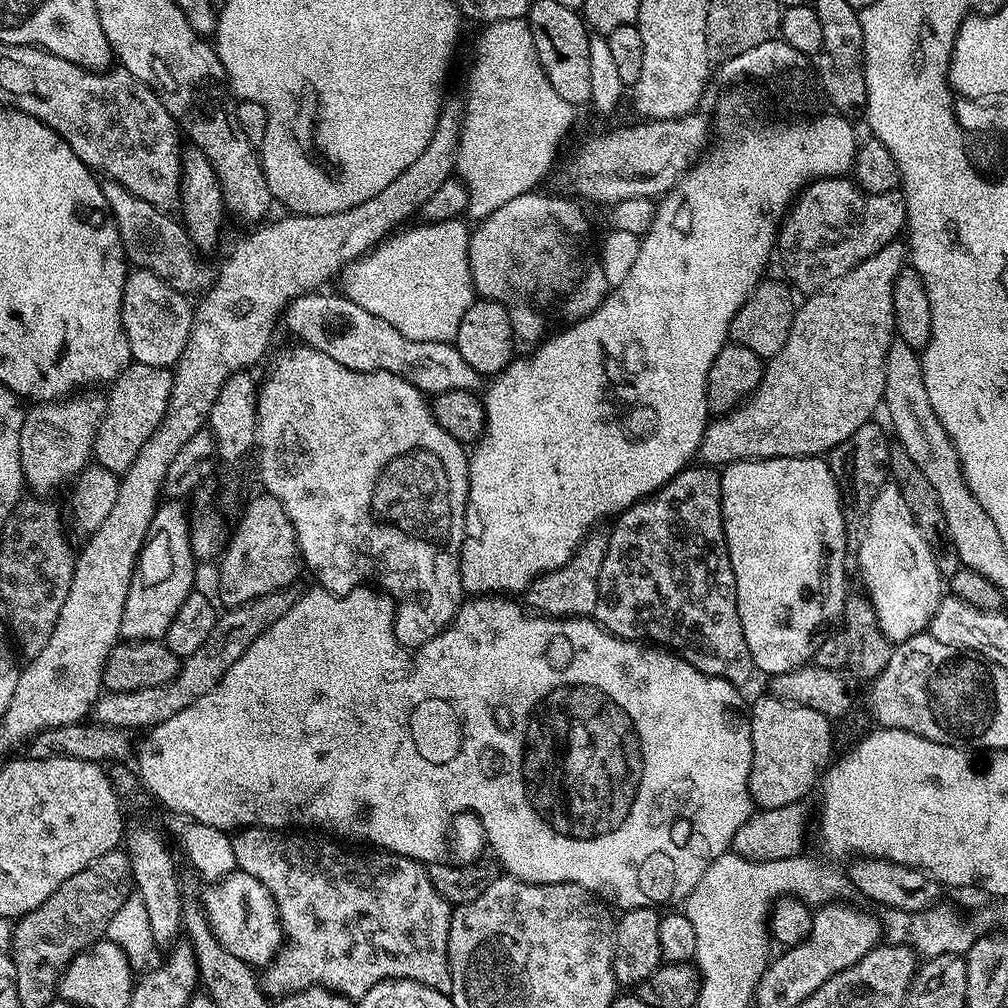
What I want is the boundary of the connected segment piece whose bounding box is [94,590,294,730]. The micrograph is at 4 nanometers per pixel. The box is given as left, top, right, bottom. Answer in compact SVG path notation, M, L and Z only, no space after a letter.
M285 590L251 600L249 604L244 604L241 608L227 609L217 619L206 642L181 663L180 673L175 678L162 686L143 688L133 692L105 691L96 702L95 723L121 730L133 730L132 728L147 730L156 724L166 722L166 718L174 718L174 714L182 714L182 710L186 710L186 706L194 706L194 702L198 702L198 698L202 698L202 694L210 694L210 690L214 690L214 686L218 686L218 682L224 677L226 670L230 670L230 666L234 666L234 662L238 662L238 658L242 658L242 654L246 654L246 650L252 645L254 638L258 638L270 626L274 626L274 622L278 622L278 618L282 618L282 614L286 614L286 610L290 610L293 599L293 593Z

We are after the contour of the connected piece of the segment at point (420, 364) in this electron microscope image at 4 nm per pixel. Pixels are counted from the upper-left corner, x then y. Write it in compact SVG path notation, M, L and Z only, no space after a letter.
M327 290L307 292L289 302L282 317L283 323L297 336L301 345L342 362L350 370L359 372L389 372L410 382L422 393L439 394L450 390L476 392L482 377L458 354L451 343L442 341L414 341L400 334L389 322L370 314L343 294L331 296Z

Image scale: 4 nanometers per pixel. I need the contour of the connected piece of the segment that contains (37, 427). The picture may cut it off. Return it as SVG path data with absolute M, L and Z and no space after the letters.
M73 394L63 400L36 402L25 411L20 457L24 483L33 497L51 497L51 492L58 491L67 480L75 481L89 467L106 400L103 395L88 395L92 394Z

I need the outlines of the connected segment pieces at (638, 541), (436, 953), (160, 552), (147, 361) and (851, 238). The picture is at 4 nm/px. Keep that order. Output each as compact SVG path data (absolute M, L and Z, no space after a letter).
M689 466L684 468L673 480L666 482L652 496L638 501L634 506L615 517L613 528L608 532L608 549L606 562L602 562L602 574L598 578L598 602L596 603L595 619L606 631L623 640L651 642L663 646L682 657L690 666L702 670L707 676L717 676L726 682L744 686L754 676L754 665L750 658L750 646L746 646L746 634L742 634L742 622L738 618L738 602L736 601L736 583L734 570L730 566L730 554L724 537L724 519L722 518L722 490L720 489L720 472L712 466Z
M246 828L232 841L237 869L258 878L258 882L266 886L266 890L270 892L276 903L276 913L280 915L280 929L284 931L286 943L276 953L276 959L262 972L262 987L265 993L269 997L279 998L288 995L289 992L301 992L307 988L329 988L331 992L337 992L339 996L347 996L349 1000L358 1002L371 988L378 986L384 980L413 980L439 992L451 993L452 971L448 965L448 935L450 934L453 905L448 904L446 898L438 894L438 890L434 890L428 877L427 867L419 860L411 860L393 852L383 850L351 852L348 846L335 839L315 840L312 836L315 835L293 834L291 831L275 828Z
M169 499L156 509L122 610L120 635L125 641L164 638L178 610L194 590L198 559L191 550L190 512L182 505L179 499Z
M136 268L129 271L126 286L122 290L122 326L130 342L132 359L137 364L171 369L186 350L186 338L190 338L190 326L194 304L185 293L174 290L158 274Z
M829 176L826 180L812 181L796 197L780 226L778 260L780 256L781 262L784 263L784 272L789 276L787 279L797 293L821 292L830 282L842 278L842 274L854 270L862 262L866 262L866 258L878 254L878 250L893 243L899 237L896 235L903 233L905 228L906 205L903 199L886 192L864 192L851 179Z

